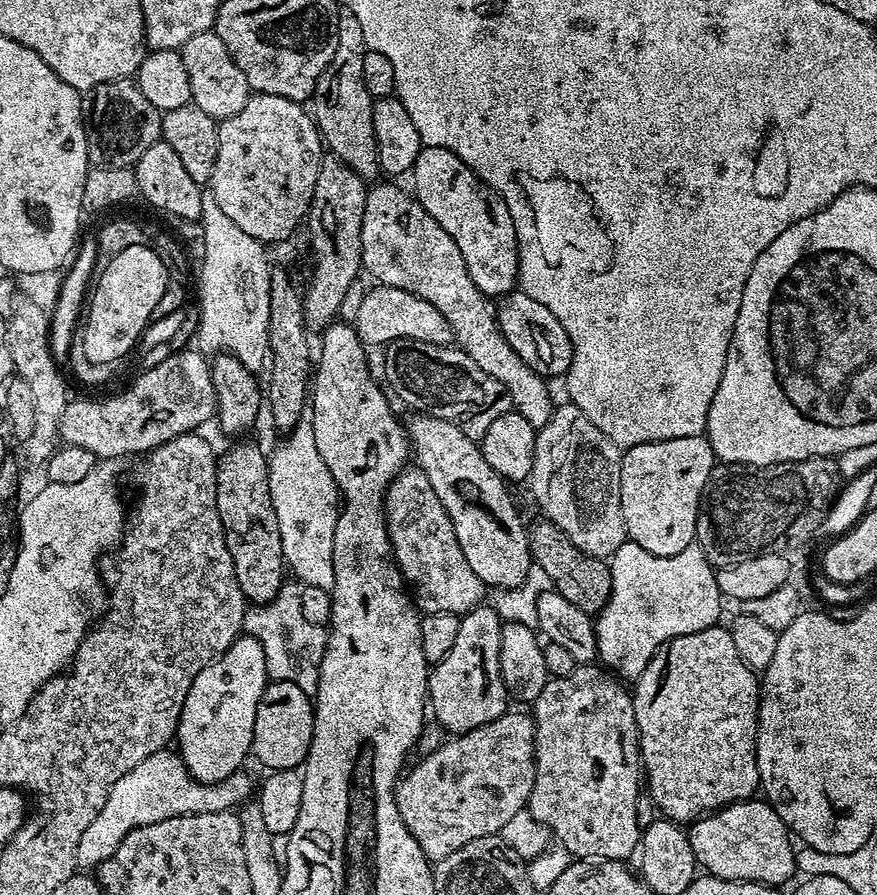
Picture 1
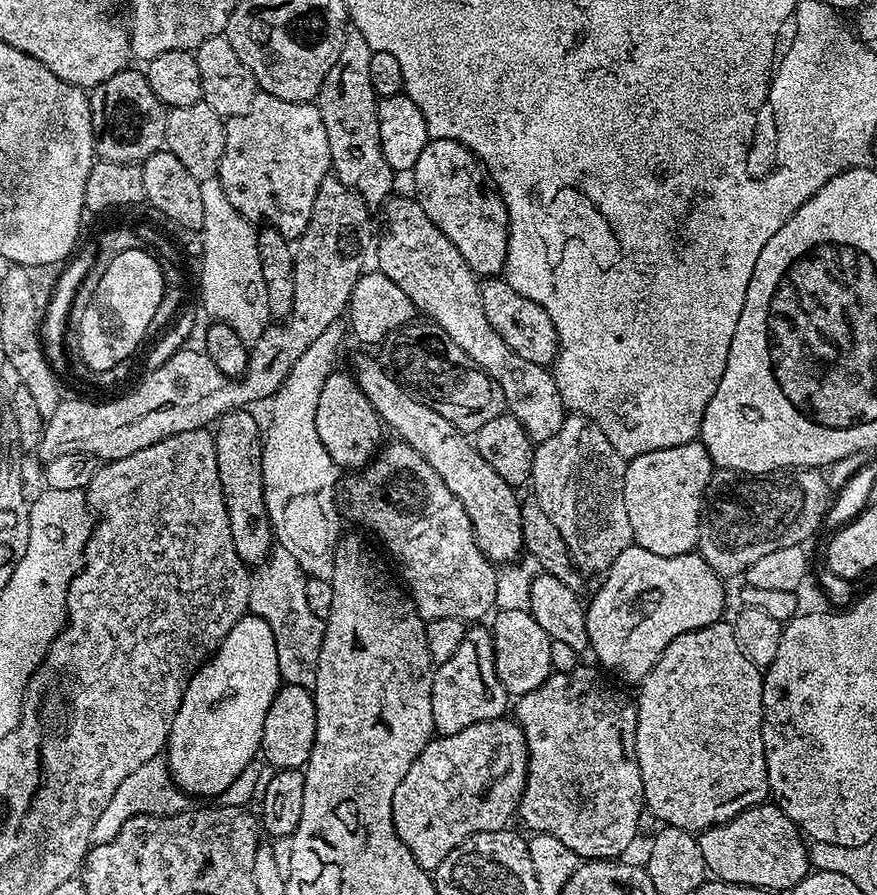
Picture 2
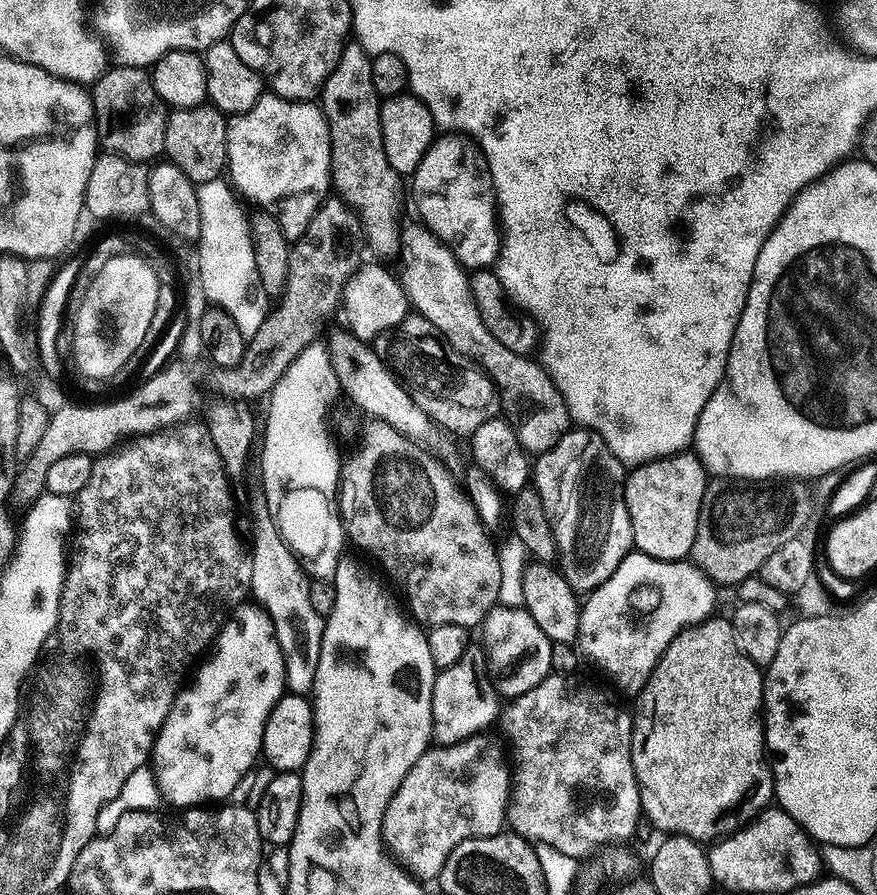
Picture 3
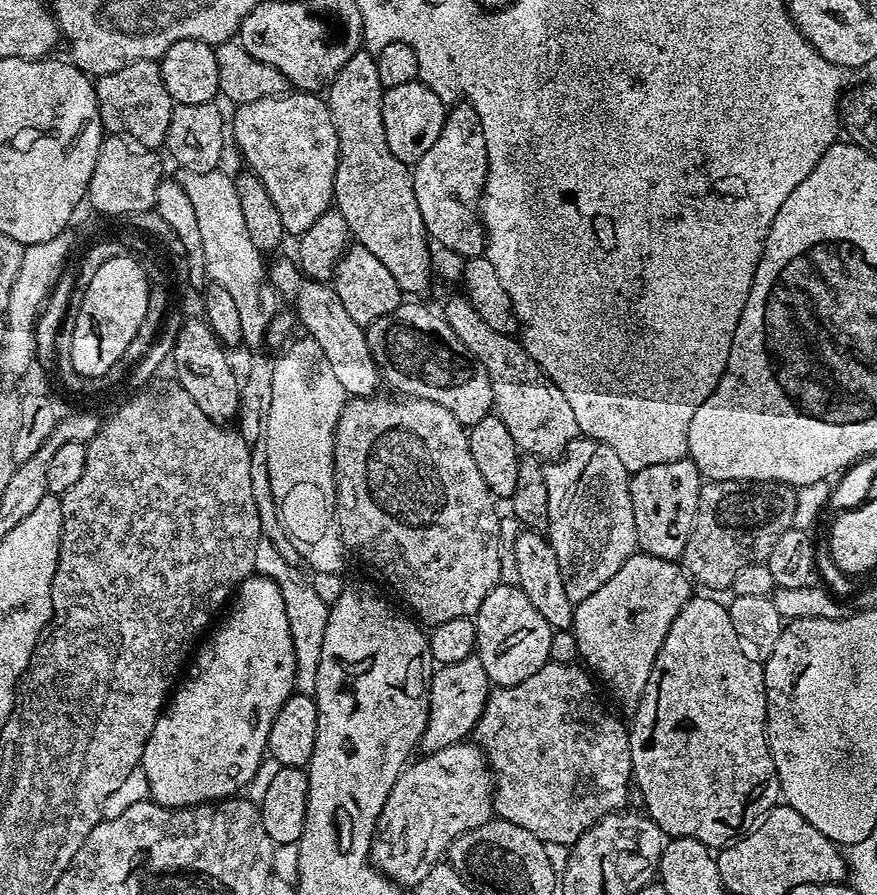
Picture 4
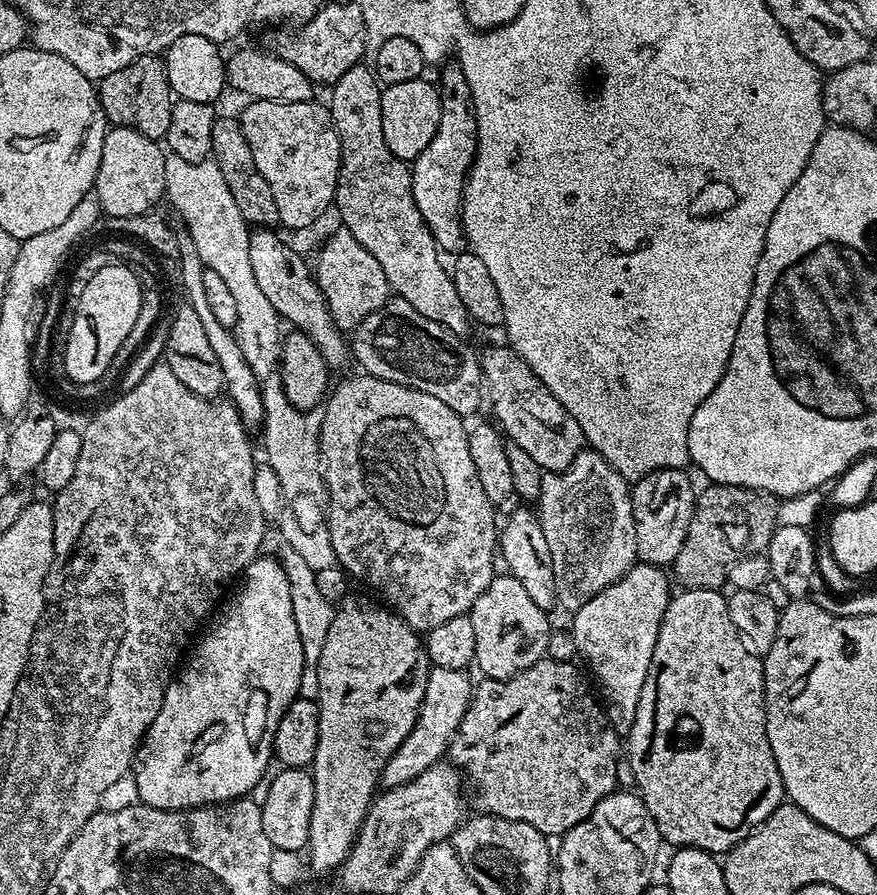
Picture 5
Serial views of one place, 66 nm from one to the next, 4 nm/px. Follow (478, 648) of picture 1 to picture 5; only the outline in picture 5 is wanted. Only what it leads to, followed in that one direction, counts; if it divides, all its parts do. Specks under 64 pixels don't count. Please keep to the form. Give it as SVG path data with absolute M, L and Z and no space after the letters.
M432 668L429 671L426 694L420 703L420 713L414 722L414 730L410 730L410 734L404 739L402 746L398 746L390 762L386 762L384 772L380 775L380 784L385 789L397 788L418 778L418 774L445 759L448 746L456 736L458 726L472 701L474 680L468 675L465 670Z

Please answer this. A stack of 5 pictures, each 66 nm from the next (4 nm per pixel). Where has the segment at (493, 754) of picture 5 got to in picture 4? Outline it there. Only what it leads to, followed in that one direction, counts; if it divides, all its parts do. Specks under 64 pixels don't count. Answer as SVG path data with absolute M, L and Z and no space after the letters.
M546 663L538 674L530 674L518 686L493 687L474 729L474 743L488 759L494 777L493 813L501 820L514 822L514 826L530 830L545 844L575 844L590 826L627 805L624 803L628 800L628 787L631 789L634 784L628 728L625 721L623 724L604 709L591 679L576 664Z

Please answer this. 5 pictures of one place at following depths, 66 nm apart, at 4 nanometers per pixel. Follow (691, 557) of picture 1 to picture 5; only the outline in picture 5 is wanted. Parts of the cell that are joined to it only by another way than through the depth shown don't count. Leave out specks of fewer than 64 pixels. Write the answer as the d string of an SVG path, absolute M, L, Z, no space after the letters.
M643 562L633 565L622 579L578 608L573 615L574 622L570 625L577 655L592 670L600 688L599 692L597 686L603 710L611 722L612 729L622 738L626 738L633 729L638 698L641 697L642 686L645 685L646 674L649 673L650 662L653 660L654 643L657 642L658 630L661 629L665 610L672 597L672 590L669 590L671 586L669 575L663 572L665 571L657 565Z

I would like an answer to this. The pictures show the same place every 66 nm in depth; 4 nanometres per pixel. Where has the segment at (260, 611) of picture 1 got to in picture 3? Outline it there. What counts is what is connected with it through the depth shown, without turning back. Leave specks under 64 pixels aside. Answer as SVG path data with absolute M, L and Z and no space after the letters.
M252 462L247 465L248 496L252 499L252 544L250 540L250 555L252 557L252 590L251 595L267 609L276 630L278 644L284 655L284 682L289 693L297 696L308 696L314 686L314 674L318 670L318 658L322 650L322 634L324 633L325 617L314 610L314 602L310 602L308 589L310 577L304 571L304 565L290 550L290 546L276 529L276 517L273 505L268 503L264 484L260 480L259 463Z

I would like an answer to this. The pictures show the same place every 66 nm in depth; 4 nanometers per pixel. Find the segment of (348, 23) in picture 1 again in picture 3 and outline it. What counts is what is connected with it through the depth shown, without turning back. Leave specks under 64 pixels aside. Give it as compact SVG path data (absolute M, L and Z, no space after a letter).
M361 44L344 45L338 58L338 66L326 78L318 103L328 119L332 143L332 183L335 195L353 209L360 218L363 239L380 256L397 255L401 247L402 219L400 207L406 200L406 188L400 185L401 173L390 166L386 150L382 146L382 122L380 106L382 97L374 90L374 78L370 78L372 56Z

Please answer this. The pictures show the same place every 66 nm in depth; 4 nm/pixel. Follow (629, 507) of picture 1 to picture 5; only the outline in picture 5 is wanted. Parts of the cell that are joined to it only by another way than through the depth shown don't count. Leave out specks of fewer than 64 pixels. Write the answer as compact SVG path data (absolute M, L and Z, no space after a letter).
M663 468L648 472L631 485L632 513L636 523L636 554L643 563L670 566L686 542L686 530L690 530L690 518L698 495L692 489L692 480L683 468Z

